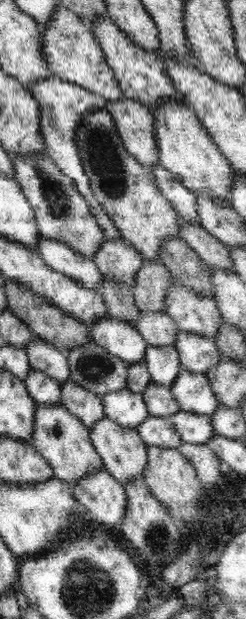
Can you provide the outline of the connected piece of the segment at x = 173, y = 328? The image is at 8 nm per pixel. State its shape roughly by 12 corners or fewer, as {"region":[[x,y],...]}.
{"region":[[141,311],[134,326],[151,345],[175,345],[180,329],[166,313]]}

